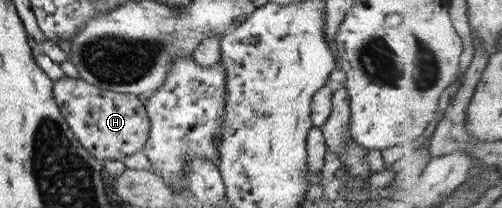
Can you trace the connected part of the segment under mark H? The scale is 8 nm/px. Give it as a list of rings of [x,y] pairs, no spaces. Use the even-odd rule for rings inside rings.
[[[67,76],[53,81],[51,93],[74,138],[88,154],[91,154],[98,161],[121,161],[125,156],[140,151],[146,142],[149,133],[149,118],[144,104],[140,102],[136,95],[102,90],[80,78]]]

